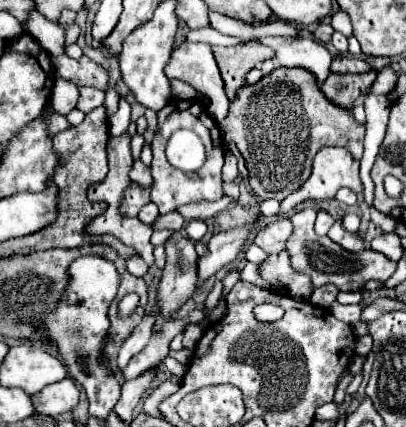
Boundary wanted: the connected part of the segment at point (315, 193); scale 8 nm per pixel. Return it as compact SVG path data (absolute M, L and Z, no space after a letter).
M325 147L321 149L321 153L317 153L313 161L311 177L299 191L291 193L281 201L279 213L287 213L305 199L315 199L315 201L333 199L337 189L341 187L349 187L355 193L363 191L363 183L359 179L359 163L351 157L347 149Z

